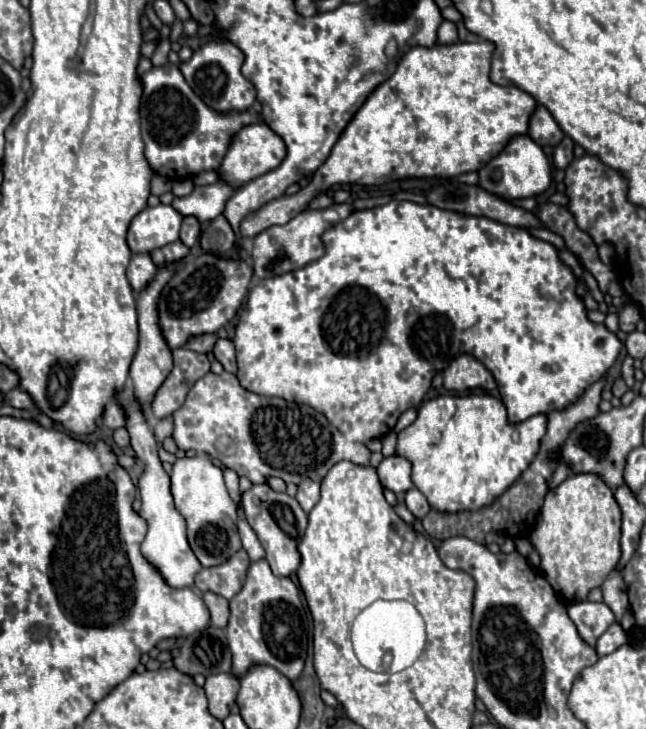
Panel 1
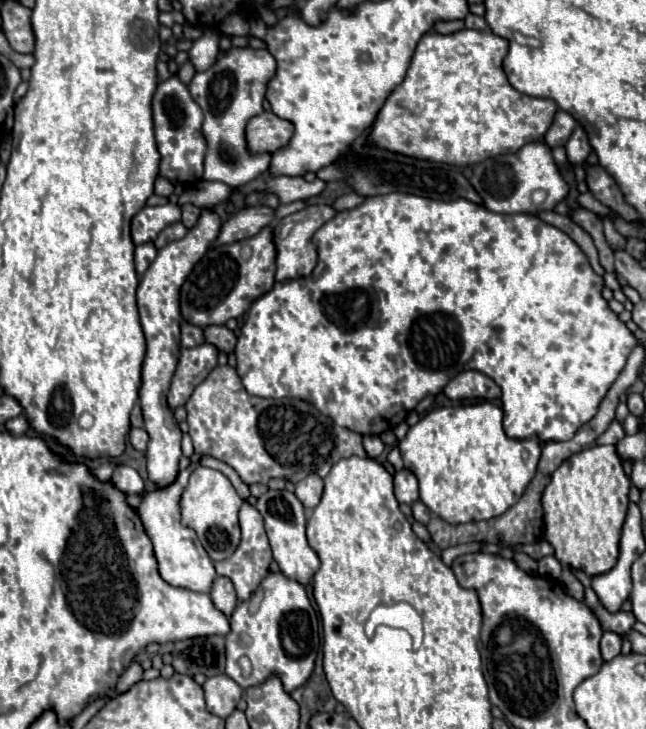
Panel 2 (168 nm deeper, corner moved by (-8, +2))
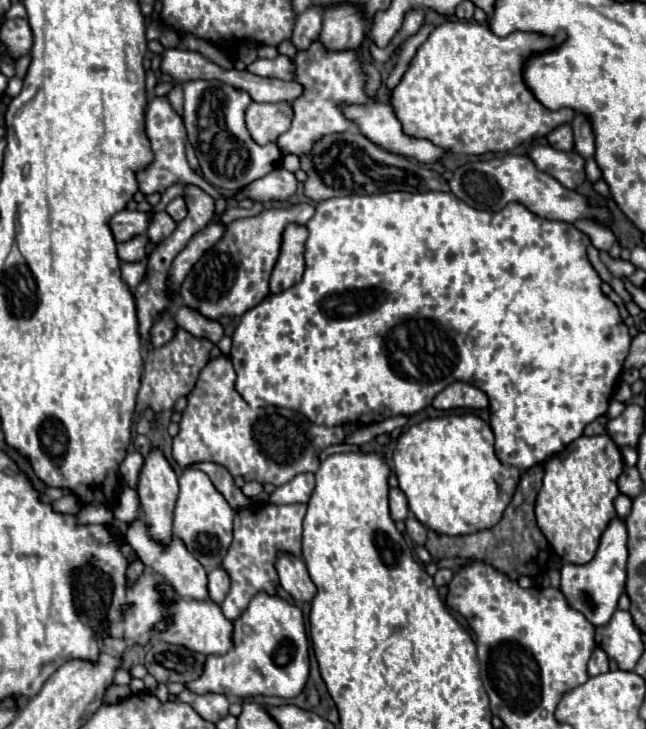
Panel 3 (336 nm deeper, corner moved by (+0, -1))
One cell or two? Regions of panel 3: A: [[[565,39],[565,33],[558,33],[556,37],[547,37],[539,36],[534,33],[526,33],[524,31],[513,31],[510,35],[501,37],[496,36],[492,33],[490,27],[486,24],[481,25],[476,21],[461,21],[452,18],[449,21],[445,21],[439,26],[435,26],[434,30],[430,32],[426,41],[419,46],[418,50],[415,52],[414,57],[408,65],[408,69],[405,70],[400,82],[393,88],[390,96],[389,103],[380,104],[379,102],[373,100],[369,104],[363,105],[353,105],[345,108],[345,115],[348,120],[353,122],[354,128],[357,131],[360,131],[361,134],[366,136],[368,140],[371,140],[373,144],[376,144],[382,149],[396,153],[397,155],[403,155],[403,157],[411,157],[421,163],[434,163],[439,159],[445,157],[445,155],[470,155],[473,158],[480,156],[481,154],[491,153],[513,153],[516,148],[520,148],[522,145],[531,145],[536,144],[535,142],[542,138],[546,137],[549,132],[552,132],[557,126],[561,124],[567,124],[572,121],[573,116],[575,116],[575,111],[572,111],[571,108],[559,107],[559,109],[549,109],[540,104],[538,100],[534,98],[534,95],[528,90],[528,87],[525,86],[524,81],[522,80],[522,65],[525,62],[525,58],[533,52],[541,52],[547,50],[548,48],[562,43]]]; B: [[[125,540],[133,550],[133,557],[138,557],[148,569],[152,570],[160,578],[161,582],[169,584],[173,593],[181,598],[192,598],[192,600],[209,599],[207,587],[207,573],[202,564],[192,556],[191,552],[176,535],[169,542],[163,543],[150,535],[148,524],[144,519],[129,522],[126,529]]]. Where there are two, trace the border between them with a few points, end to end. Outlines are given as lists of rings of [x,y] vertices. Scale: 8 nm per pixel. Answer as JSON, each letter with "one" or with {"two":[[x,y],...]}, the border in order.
{"A":{"two":[[389,103],[401,129],[407,135],[428,139],[445,154]]},"B":"one"}

